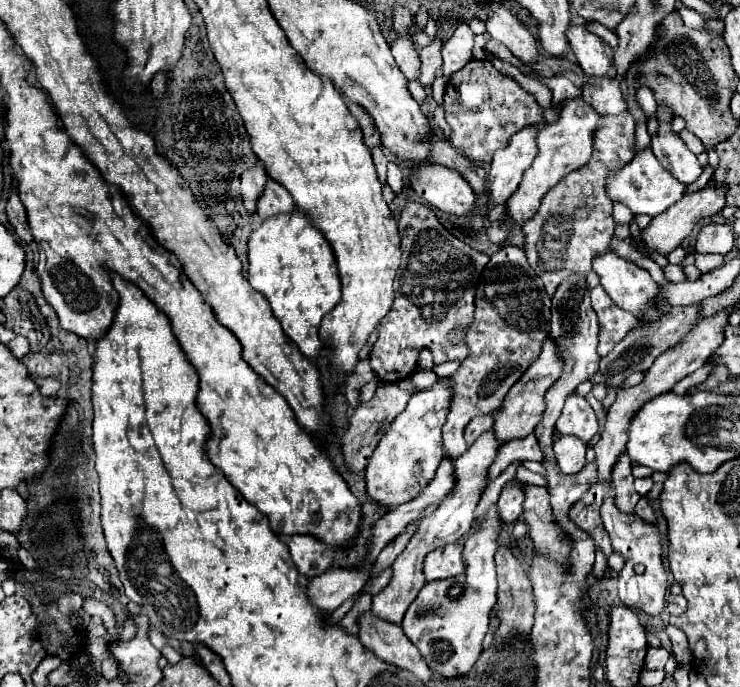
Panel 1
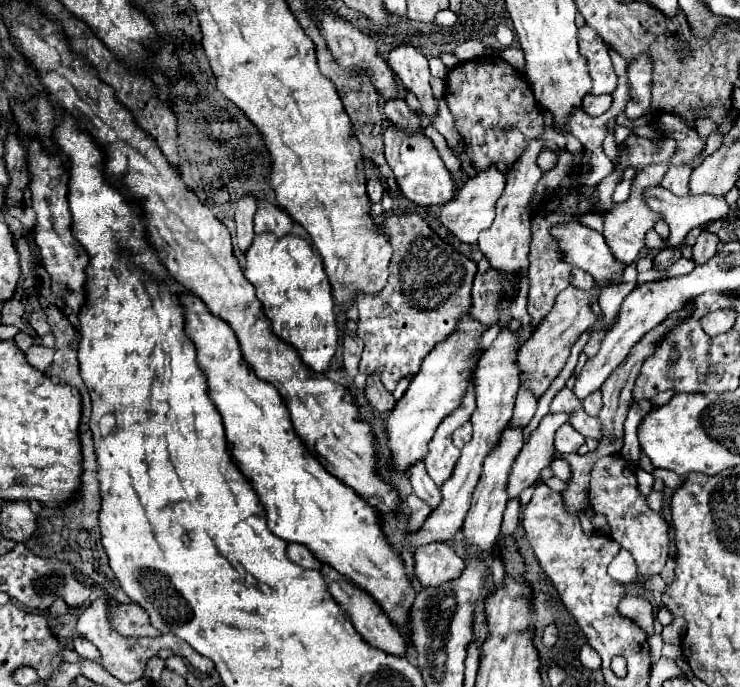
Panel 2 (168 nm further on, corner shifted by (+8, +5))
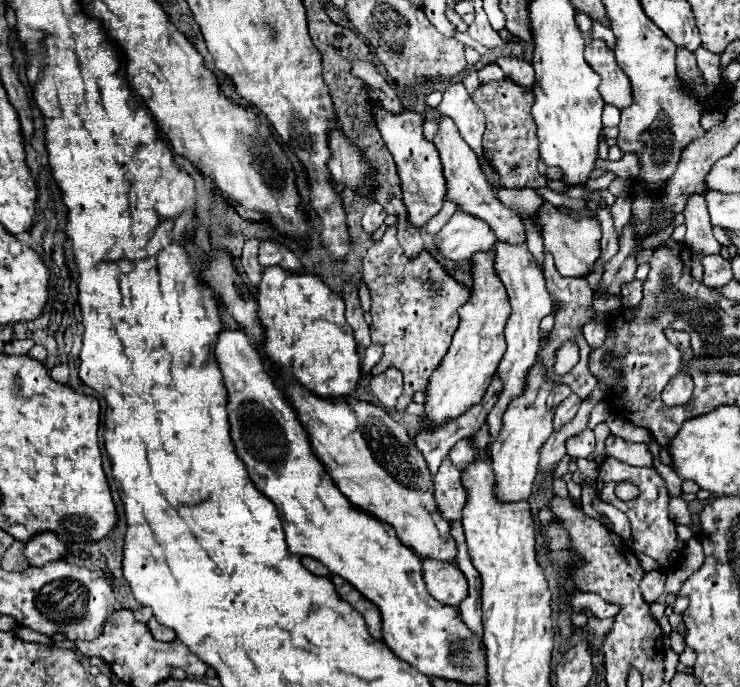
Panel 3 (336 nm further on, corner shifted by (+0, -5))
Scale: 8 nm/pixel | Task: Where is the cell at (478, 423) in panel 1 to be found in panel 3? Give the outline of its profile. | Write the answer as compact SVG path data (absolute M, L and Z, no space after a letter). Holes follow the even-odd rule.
M460 440L450 452L448 452L448 460L458 468L458 470L464 470L470 462L472 462L472 458L474 458L474 446L472 446L472 442L470 440Z

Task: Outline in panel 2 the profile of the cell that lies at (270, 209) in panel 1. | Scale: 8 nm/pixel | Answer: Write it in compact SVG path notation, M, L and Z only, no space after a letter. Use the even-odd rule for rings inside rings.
M260 198L256 204L258 204L256 216L254 216L254 232L256 234L270 230L280 238L292 230L292 218L282 208L278 208L276 204L272 204L264 198Z

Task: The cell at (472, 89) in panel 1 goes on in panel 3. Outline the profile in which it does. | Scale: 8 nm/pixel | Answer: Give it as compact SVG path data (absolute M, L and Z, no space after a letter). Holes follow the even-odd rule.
M502 78L498 82L482 84L472 96L472 100L478 104L478 108L484 112L488 120L486 132L484 132L484 158L502 176L502 184L506 188L546 186L546 178L538 172L536 124L530 114L530 108L534 104L532 90L512 82L510 78Z

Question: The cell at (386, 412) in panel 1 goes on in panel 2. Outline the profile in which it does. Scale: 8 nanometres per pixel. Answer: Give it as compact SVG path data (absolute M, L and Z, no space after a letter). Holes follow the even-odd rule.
M370 374L370 376L368 376L366 400L368 400L368 404L370 404L374 410L378 410L378 412L390 412L390 410L394 408L394 404L396 404L392 392L388 392L388 390L382 386L378 374Z

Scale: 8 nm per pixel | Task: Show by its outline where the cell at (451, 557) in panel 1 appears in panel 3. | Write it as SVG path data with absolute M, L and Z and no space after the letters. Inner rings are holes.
M424 560L424 582L428 592L442 604L460 606L460 602L468 596L468 582L460 568L450 562Z

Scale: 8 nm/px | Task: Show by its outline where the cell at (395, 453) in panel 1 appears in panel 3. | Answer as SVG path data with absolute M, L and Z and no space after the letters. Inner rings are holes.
M492 250L472 256L472 278L472 294L468 302L458 310L460 326L454 334L452 346L428 384L428 400L424 408L434 424L440 424L448 418L456 418L464 414L470 406L478 404L504 356L504 324L508 322L512 310L506 288L496 276Z

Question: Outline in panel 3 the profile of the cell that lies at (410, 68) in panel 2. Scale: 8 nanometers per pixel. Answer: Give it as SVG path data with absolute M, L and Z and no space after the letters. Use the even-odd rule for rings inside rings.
M446 116L440 118L438 122L440 130L436 134L436 140L434 140L434 146L436 150L440 152L440 160L442 160L442 166L444 166L444 178L446 178L446 184L448 184L448 194L446 194L446 200L454 202L458 210L466 212L466 214L472 214L480 220L484 220L492 232L496 234L496 240L498 242L508 242L508 244L524 244L526 242L526 228L522 224L522 220L508 208L504 206L496 192L492 190L490 182L486 180L486 176L482 174L480 170L480 162L476 158L476 154L472 152L472 148L460 138L458 134L458 128L454 126L454 122Z

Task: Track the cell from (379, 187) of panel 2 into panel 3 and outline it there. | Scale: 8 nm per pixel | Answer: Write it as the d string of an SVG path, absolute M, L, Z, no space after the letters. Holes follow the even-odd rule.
M370 202L364 216L362 216L362 230L366 234L372 234L376 228L380 228L384 224L384 218L386 218L384 208L380 208L378 202Z

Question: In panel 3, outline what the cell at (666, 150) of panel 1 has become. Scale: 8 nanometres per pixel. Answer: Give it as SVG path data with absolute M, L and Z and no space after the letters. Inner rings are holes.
M694 194L688 198L684 216L686 216L684 224L688 228L684 244L700 258L708 254L720 254L722 244L712 236L712 224L704 202L704 194Z

